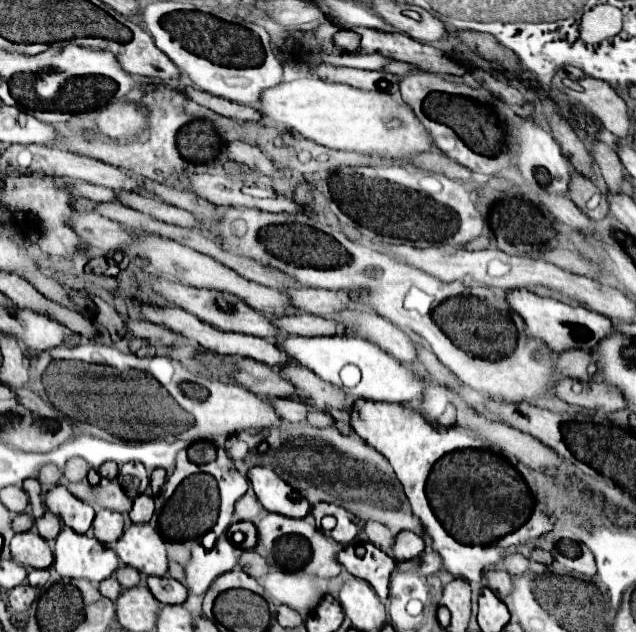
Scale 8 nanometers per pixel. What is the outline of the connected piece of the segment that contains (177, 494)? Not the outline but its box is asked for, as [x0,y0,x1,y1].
[158,469,220,541]

